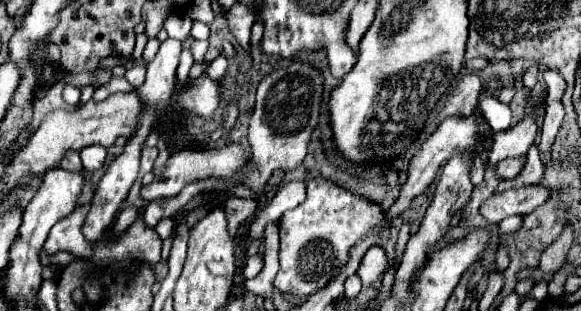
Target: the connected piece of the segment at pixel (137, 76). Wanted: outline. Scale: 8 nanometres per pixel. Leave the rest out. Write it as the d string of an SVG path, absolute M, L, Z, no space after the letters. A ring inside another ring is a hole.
M136 65L136 67L132 67L132 69L126 71L126 79L128 79L128 83L134 89L138 89L144 83L144 75L146 75L146 67L144 65Z

